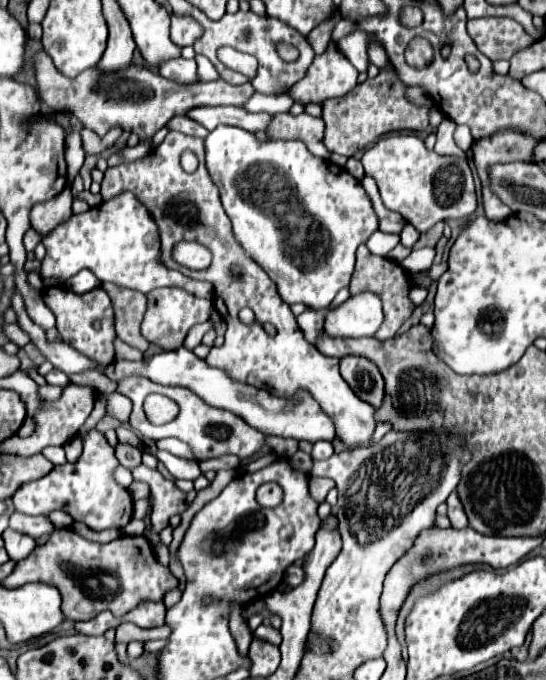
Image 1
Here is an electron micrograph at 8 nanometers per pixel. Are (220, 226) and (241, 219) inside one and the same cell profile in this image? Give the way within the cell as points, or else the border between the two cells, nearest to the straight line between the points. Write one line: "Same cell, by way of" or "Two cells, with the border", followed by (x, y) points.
Two cells, with the border (216, 186), (219, 190), (221, 205), (223, 205), (225, 213), (230, 219), (233, 237), (237, 245), (240, 245), (241, 251), (248, 258), (251, 258)

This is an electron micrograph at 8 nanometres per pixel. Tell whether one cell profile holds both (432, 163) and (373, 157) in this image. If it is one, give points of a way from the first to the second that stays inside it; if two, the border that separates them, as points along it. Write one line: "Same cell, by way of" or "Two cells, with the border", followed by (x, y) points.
Same cell, by way of (421, 164)

